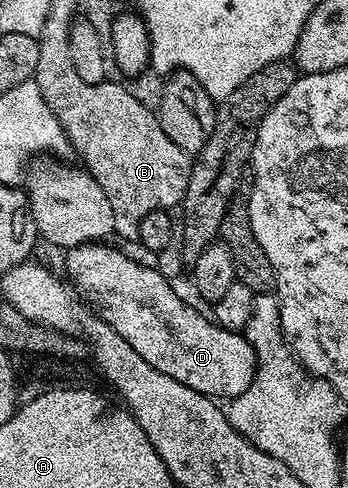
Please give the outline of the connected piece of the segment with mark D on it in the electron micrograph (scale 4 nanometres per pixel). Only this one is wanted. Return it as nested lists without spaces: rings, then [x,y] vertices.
[[[105,241],[84,243],[64,252],[64,274],[74,292],[93,308],[104,323],[115,329],[115,333],[119,333],[119,337],[123,337],[123,341],[127,341],[127,345],[131,345],[131,349],[135,349],[135,353],[139,353],[151,369],[159,369],[159,373],[167,373],[167,377],[183,381],[187,389],[195,389],[195,393],[208,395],[214,401],[228,401],[242,395],[258,369],[255,349],[246,341],[244,334],[228,331],[226,327],[214,323],[208,314],[200,315],[177,296],[174,284],[163,278],[156,266],[136,263],[109,245]]]

